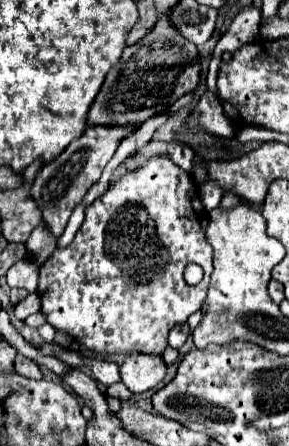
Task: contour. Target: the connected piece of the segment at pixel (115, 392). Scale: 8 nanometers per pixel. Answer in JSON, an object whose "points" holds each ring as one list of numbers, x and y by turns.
{"points":[[114,383,114,385,110,385,110,387,106,389,106,395,108,395,108,397,122,399,122,401,128,401,128,399,130,399,130,393,128,393,126,385,122,385,122,383]]}

